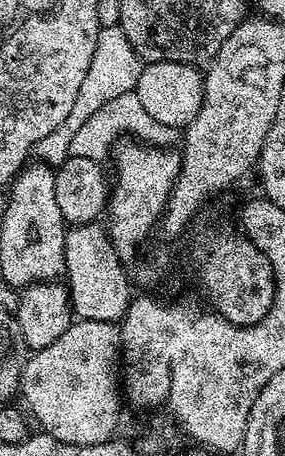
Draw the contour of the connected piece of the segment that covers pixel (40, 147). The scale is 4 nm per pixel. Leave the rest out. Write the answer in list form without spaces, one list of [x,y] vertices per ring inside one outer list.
[[[118,27],[101,28],[97,33],[95,42],[95,54],[91,58],[91,70],[87,70],[87,78],[79,85],[79,94],[75,97],[75,103],[71,105],[71,114],[63,118],[63,123],[59,125],[59,130],[51,130],[43,142],[39,142],[35,149],[35,156],[40,163],[50,166],[59,166],[70,156],[69,147],[71,138],[75,138],[75,133],[95,114],[102,106],[107,106],[107,102],[112,102],[114,98],[119,98],[128,92],[135,92],[136,83],[143,67],[143,61],[135,50],[131,50],[131,42],[127,42],[127,34]]]

